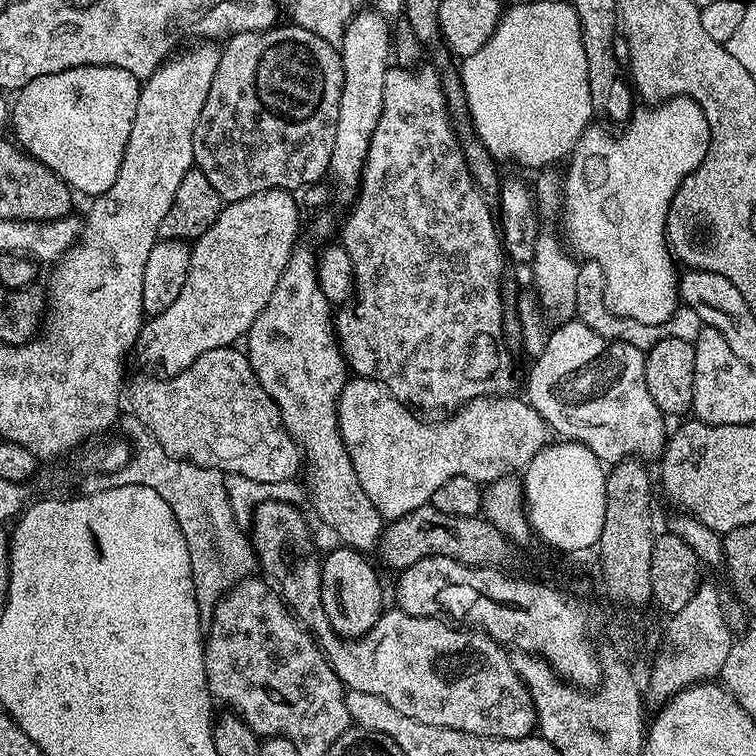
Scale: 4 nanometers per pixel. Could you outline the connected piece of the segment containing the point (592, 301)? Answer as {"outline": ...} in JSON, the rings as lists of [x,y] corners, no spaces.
{"outline":[[[593,260],[583,261],[578,270],[575,319],[581,320],[586,326],[590,326],[590,330],[602,334],[610,341],[620,340],[623,344],[633,344],[641,350],[647,350],[653,344],[662,342],[662,338],[682,338],[682,342],[695,344],[702,325],[698,314],[694,314],[694,310],[680,306],[665,324],[643,324],[642,322],[634,322],[630,318],[615,316],[606,306],[605,294],[606,276],[602,274],[602,266],[598,266],[598,262]]]}

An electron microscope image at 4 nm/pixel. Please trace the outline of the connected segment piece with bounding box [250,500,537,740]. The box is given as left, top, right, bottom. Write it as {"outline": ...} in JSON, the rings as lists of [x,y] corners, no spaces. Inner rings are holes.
{"outline":[[[268,500],[256,508],[252,516],[250,539],[254,560],[260,563],[265,577],[274,585],[288,605],[293,616],[312,633],[324,657],[330,662],[334,674],[338,674],[345,689],[362,690],[362,694],[376,694],[398,714],[414,718],[414,722],[426,722],[426,726],[442,726],[450,730],[462,730],[475,736],[489,736],[495,740],[517,740],[533,735],[536,723],[536,707],[528,693],[524,679],[516,673],[516,666],[509,649],[491,640],[485,632],[451,628],[443,619],[434,616],[411,616],[399,610],[385,610],[378,622],[364,636],[349,638],[339,636],[326,618],[322,606],[321,553],[316,553],[312,532],[304,516],[292,504],[280,500]]]}

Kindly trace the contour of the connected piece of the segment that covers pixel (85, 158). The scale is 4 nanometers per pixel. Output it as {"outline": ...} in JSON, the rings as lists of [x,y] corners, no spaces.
{"outline":[[[82,66],[34,78],[34,82],[15,93],[16,100],[14,96],[10,104],[10,128],[16,131],[15,143],[39,164],[57,172],[73,193],[85,192],[88,198],[101,196],[118,178],[130,126],[134,126],[134,110],[138,110],[140,85],[134,74],[114,66]]]}

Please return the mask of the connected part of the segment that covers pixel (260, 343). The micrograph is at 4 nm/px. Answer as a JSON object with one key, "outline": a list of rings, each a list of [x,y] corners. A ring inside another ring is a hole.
{"outline":[[[304,246],[297,247],[293,252],[290,262],[286,266],[286,270],[282,270],[282,278],[278,278],[278,286],[274,286],[274,294],[270,294],[270,302],[266,302],[266,306],[262,310],[262,314],[258,314],[258,318],[254,322],[254,326],[250,326],[246,337],[246,355],[250,366],[254,370],[254,374],[258,378],[258,382],[262,386],[262,390],[266,390],[266,394],[270,394],[270,398],[274,398],[274,402],[278,406],[278,410],[282,414],[282,420],[286,426],[286,430],[296,439],[296,445],[300,447],[303,463],[306,465],[306,476],[308,472],[308,496],[312,499],[312,508],[316,511],[316,516],[337,536],[337,541],[343,542],[349,548],[355,548],[358,552],[365,554],[371,553],[379,545],[380,536],[386,527],[386,521],[380,515],[380,511],[374,506],[374,502],[370,502],[370,498],[366,498],[366,490],[362,490],[362,486],[358,482],[358,474],[354,474],[354,462],[350,462],[346,446],[342,442],[342,434],[338,426],[338,402],[345,384],[350,379],[350,369],[348,363],[344,361],[344,355],[340,352],[340,342],[336,334],[336,325],[334,323],[334,308],[329,304],[326,294],[322,294],[322,286],[318,282],[318,274],[316,273],[317,257],[312,256],[304,249]]]}

